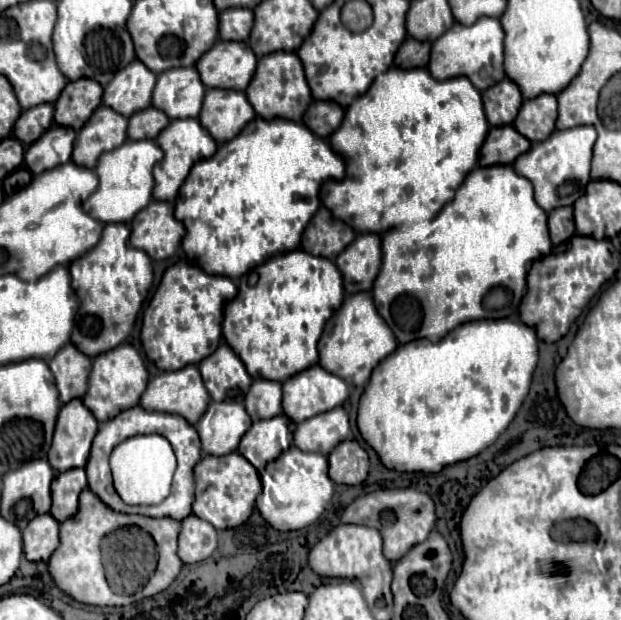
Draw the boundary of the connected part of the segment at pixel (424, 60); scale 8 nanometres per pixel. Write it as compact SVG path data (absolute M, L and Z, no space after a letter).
M406 39L394 59L394 65L400 69L416 69L416 67L426 67L430 57L430 43L428 41L416 41L416 39Z

